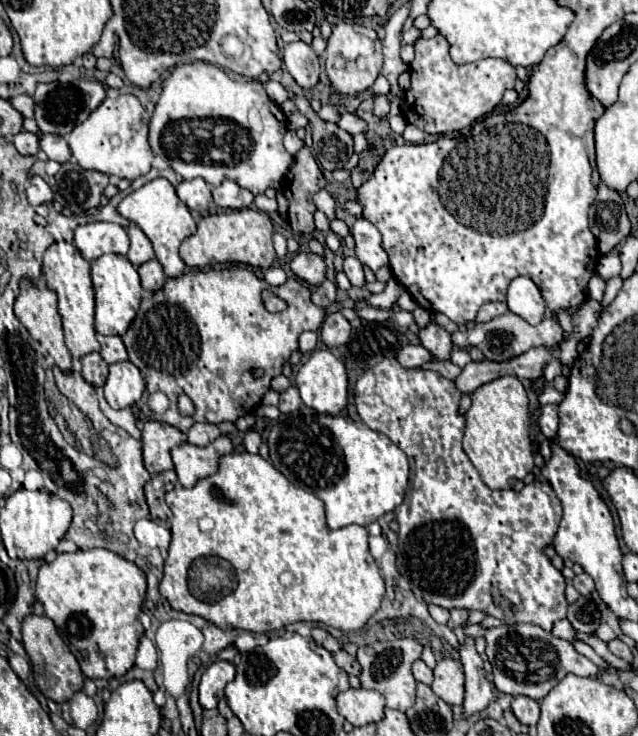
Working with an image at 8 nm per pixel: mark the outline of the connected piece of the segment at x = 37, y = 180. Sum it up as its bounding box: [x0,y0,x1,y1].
[27,176,53,206]

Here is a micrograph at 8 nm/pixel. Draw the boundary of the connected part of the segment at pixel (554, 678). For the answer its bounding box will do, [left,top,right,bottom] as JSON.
[485,624,599,700]

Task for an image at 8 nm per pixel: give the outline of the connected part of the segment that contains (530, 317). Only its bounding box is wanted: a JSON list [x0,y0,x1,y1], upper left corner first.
[507,276,545,324]

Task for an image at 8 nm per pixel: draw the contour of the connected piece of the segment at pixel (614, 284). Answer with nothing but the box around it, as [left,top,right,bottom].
[603,276,621,308]

